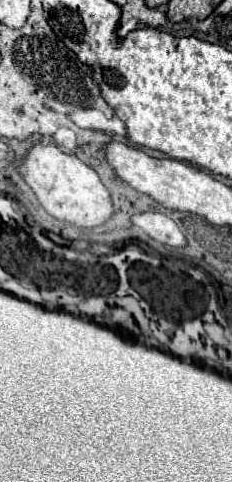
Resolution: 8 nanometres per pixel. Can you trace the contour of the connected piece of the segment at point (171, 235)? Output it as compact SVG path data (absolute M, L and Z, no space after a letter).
M145 211L145 213L135 213L131 217L131 223L145 231L149 237L153 237L155 241L169 245L169 247L181 247L185 245L185 237L181 233L181 229L173 223L171 217L159 213L159 211Z

